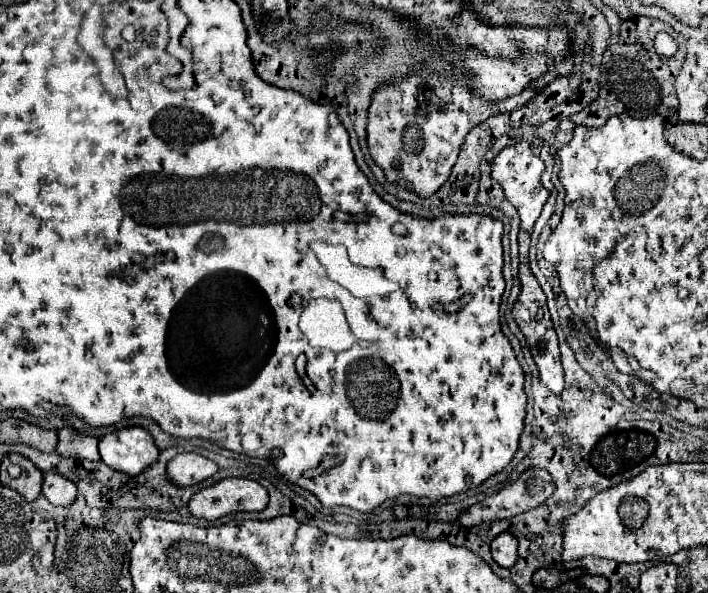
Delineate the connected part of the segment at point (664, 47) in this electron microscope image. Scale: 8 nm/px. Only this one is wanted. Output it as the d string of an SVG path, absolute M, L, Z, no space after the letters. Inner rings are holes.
M659 34L655 40L655 48L659 54L675 54L677 52L677 44L669 34Z

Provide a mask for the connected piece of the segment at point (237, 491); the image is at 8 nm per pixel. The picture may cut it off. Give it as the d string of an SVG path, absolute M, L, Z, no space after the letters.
M223 478L221 482L199 490L189 500L189 512L195 518L217 520L231 512L261 512L269 502L267 490L247 478Z

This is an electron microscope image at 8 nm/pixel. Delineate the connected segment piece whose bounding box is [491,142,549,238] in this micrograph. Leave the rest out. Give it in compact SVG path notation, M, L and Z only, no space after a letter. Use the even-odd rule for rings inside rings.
M519 142L519 144L513 144L513 146L503 148L497 154L497 158L493 160L493 172L491 172L491 176L505 190L505 198L519 210L519 216L521 216L519 238L531 238L533 224L539 218L545 200L549 198L549 190L541 184L543 170L545 170L545 162L533 152L531 144L527 144L527 142Z

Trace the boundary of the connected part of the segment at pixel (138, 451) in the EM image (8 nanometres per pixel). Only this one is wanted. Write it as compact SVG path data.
M123 428L101 438L99 454L109 468L127 476L137 476L157 460L159 450L147 430Z

